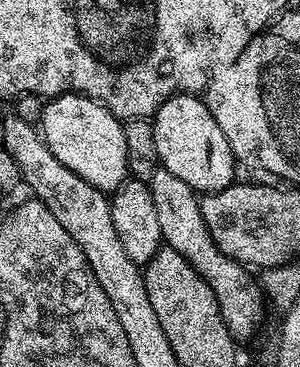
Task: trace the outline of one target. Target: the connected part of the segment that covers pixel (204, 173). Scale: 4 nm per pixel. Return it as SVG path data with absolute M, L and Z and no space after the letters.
M174 94L157 109L151 121L155 132L158 163L164 170L171 172L171 176L179 176L183 184L187 184L193 191L200 192L202 195L218 194L223 188L234 185L235 159L227 144L227 136L223 136L223 128L215 124L215 116L211 116L211 112L198 95Z

